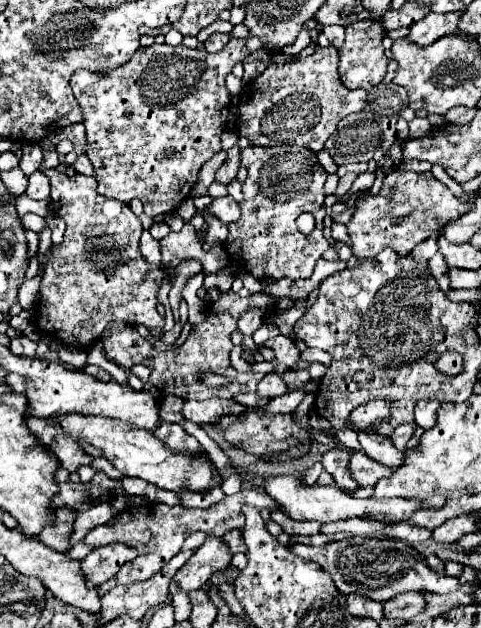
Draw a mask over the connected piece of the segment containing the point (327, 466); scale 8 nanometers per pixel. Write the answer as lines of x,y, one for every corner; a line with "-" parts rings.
332,448
322,456
322,466
328,474
332,474
336,480
342,480
348,472
350,464
350,450
346,448

